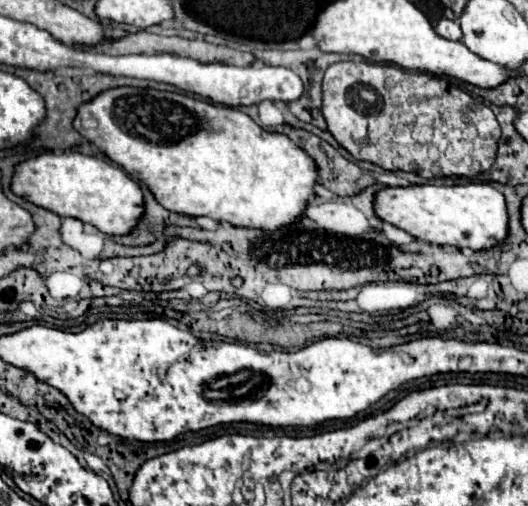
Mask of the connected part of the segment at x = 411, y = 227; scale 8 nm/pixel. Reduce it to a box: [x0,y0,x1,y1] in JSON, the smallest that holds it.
[374,183,508,251]

